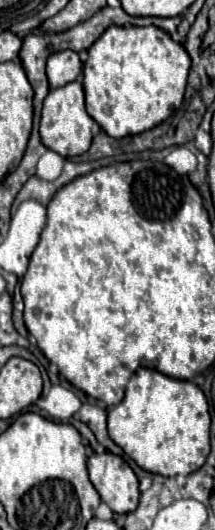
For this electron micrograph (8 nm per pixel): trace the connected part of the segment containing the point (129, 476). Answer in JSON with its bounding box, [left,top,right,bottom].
[88,451,140,513]

